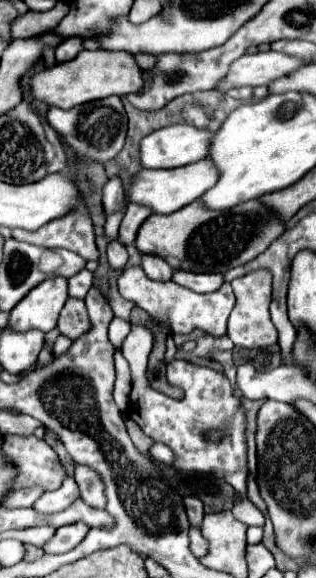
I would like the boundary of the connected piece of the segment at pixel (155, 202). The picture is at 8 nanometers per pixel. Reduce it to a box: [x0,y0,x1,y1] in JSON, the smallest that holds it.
[129,158,217,214]

